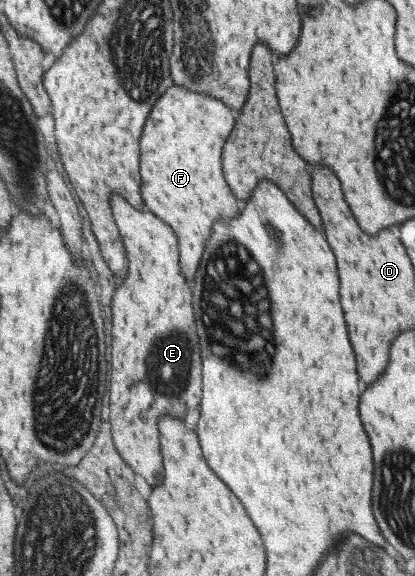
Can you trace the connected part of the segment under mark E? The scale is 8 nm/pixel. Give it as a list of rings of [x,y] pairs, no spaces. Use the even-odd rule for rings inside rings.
[[[120,195],[110,196],[109,207],[111,209],[114,223],[116,224],[121,242],[125,249],[125,256],[127,257],[127,274],[124,279],[120,279],[118,286],[115,288],[112,296],[112,347],[110,347],[110,427],[112,427],[112,441],[118,455],[128,464],[128,467],[133,473],[138,473],[140,477],[144,477],[144,481],[154,487],[154,485],[160,485],[162,483],[162,477],[164,477],[164,471],[162,471],[161,453],[159,450],[159,435],[156,423],[160,415],[170,415],[170,417],[184,417],[188,413],[188,409],[194,409],[198,407],[198,401],[200,401],[200,357],[198,357],[198,337],[196,337],[196,329],[194,329],[194,317],[192,317],[192,307],[190,307],[190,289],[188,285],[184,283],[184,277],[180,275],[180,269],[178,269],[178,251],[176,251],[176,237],[174,233],[170,231],[170,227],[158,223],[158,219],[148,213],[148,211],[136,211],[132,209]],[[140,381],[144,383],[142,389],[146,389],[146,397],[150,395],[152,403],[146,401],[146,409],[140,405]]]

